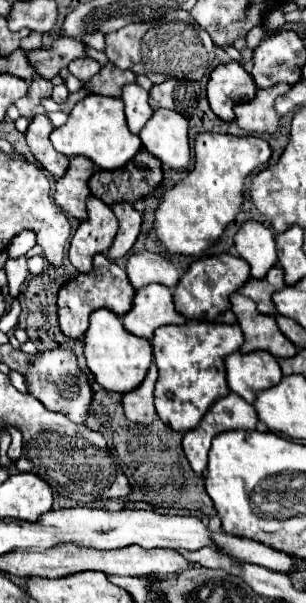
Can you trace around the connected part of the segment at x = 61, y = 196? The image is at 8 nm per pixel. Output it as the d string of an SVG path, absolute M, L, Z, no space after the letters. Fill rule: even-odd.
M72 156L66 174L56 182L54 200L70 216L86 220L86 198L90 196L88 180L94 174L94 164L84 156Z

